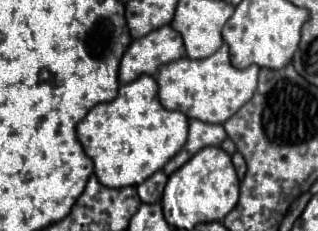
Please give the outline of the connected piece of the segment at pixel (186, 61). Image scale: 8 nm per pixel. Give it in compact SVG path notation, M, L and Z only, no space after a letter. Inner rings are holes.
M224 44L208 58L180 58L160 66L154 80L158 82L158 98L166 110L178 110L188 118L196 118L208 124L224 124L252 98L256 90L258 72L258 66L248 66L244 70L234 68L228 60L228 46Z

